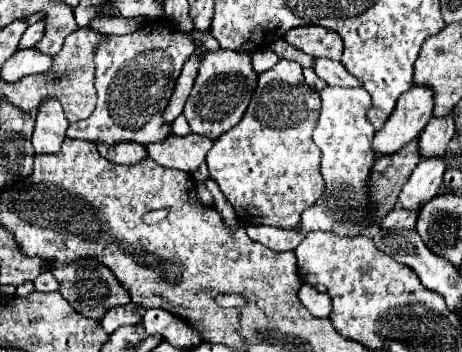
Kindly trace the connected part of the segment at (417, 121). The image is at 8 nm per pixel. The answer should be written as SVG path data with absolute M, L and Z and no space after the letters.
M411 87L411 91L399 97L395 111L391 113L391 119L387 119L383 129L375 133L375 139L371 141L371 145L375 147L375 155L383 157L383 155L393 155L401 151L407 143L419 137L419 133L425 129L431 117L433 117L433 91L429 87Z

